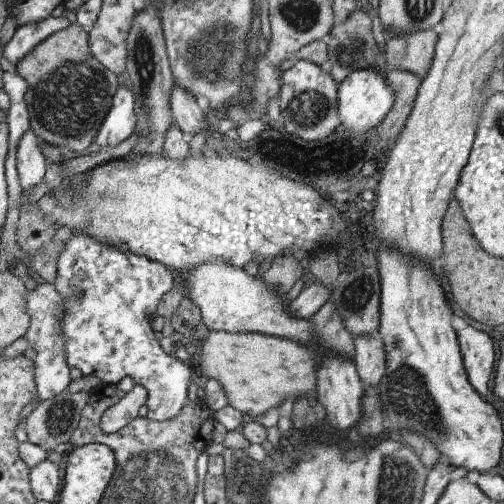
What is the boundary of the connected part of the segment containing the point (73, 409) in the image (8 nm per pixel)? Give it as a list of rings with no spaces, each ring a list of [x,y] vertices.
[[[60,392],[57,398],[40,401],[23,419],[27,441],[45,451],[56,450],[69,440],[87,400],[85,392]]]

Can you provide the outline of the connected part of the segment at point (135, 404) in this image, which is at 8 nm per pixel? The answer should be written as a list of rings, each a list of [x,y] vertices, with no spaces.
[[[135,384],[121,396],[121,400],[110,406],[101,415],[99,426],[103,434],[113,434],[130,420],[137,417],[137,412],[146,404],[147,393],[141,385]]]

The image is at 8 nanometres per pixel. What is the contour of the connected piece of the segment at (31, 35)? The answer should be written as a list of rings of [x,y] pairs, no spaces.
[[[51,17],[37,20],[37,22],[25,22],[23,26],[15,27],[10,40],[3,45],[2,56],[15,67],[21,62],[21,58],[39,44],[41,40],[47,38],[53,32],[63,30],[69,26],[69,20],[65,17]]]

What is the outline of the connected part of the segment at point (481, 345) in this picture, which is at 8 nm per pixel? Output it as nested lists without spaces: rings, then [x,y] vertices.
[[[466,325],[455,331],[455,334],[467,380],[483,398],[493,369],[494,352],[489,336],[473,327]]]

